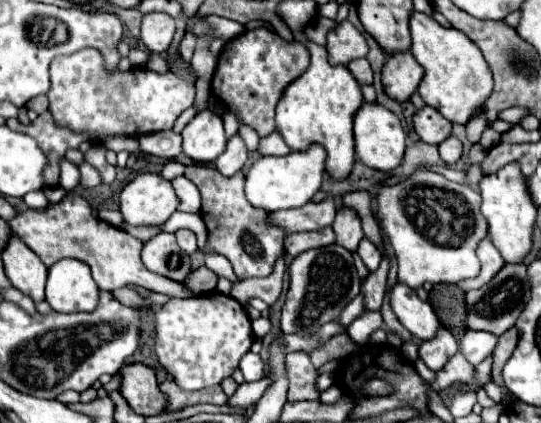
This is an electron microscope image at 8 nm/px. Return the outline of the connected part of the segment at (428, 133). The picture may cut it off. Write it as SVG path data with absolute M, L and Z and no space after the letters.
M430 107L418 109L412 117L412 123L418 137L430 145L440 145L446 137L450 137L452 131L452 123L446 121L436 109Z

